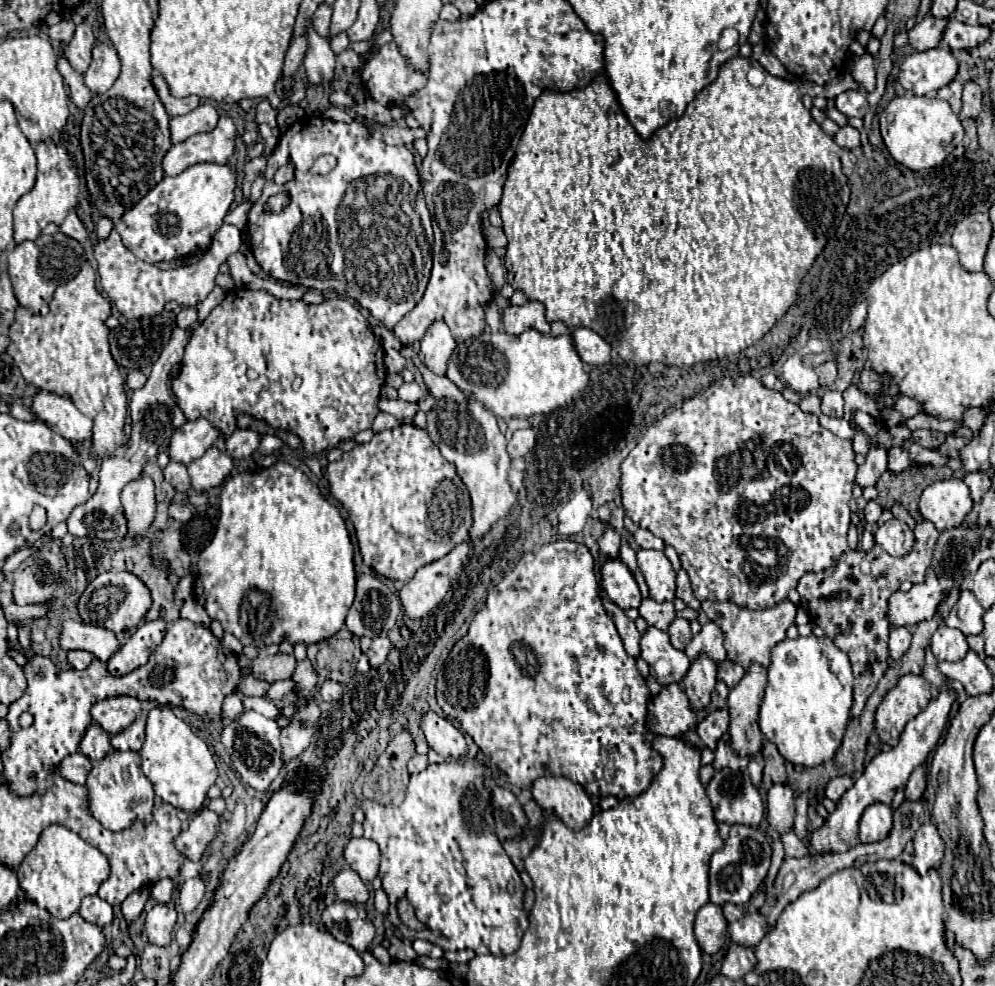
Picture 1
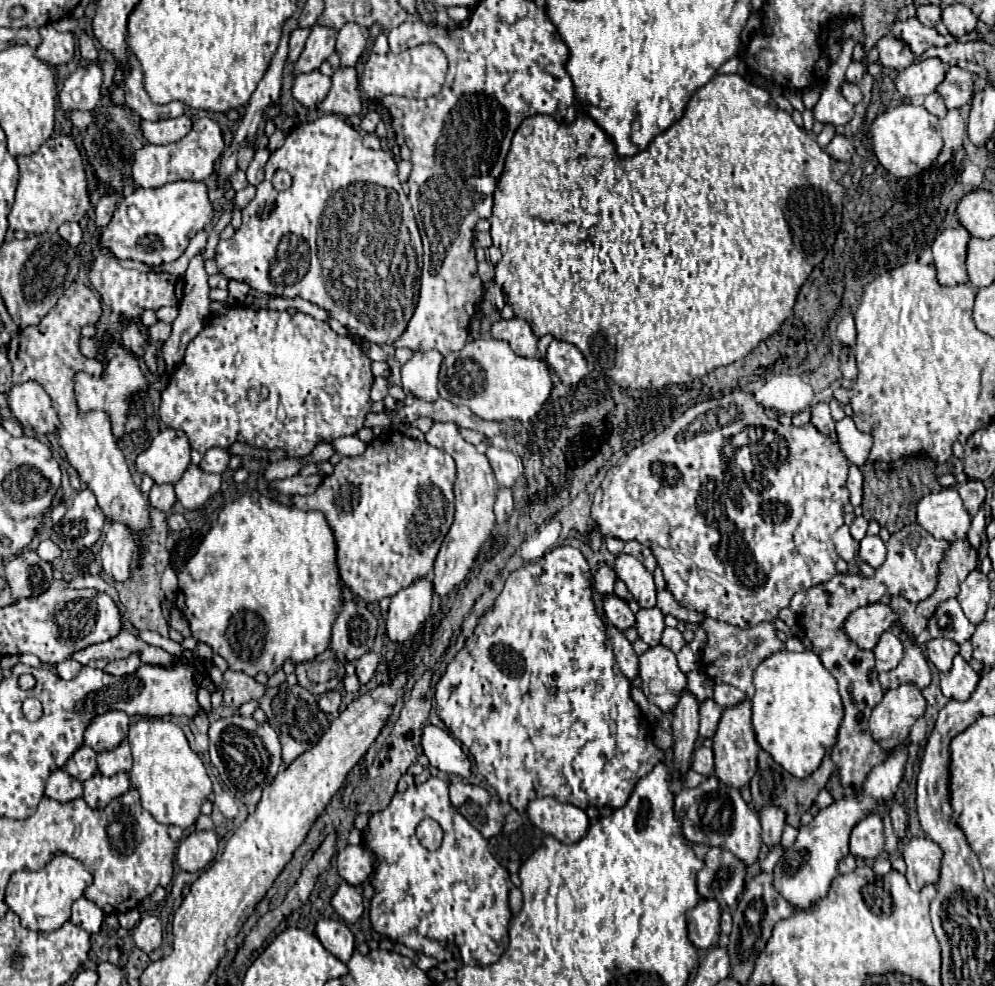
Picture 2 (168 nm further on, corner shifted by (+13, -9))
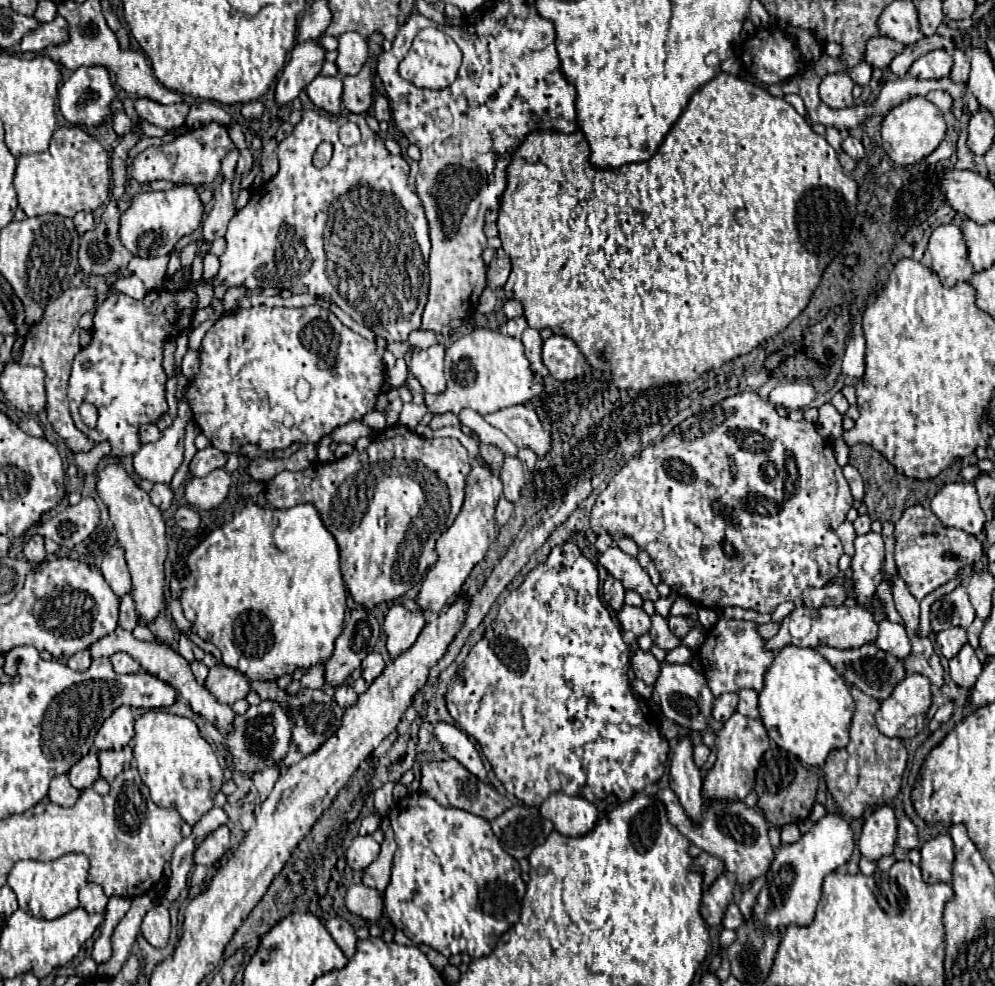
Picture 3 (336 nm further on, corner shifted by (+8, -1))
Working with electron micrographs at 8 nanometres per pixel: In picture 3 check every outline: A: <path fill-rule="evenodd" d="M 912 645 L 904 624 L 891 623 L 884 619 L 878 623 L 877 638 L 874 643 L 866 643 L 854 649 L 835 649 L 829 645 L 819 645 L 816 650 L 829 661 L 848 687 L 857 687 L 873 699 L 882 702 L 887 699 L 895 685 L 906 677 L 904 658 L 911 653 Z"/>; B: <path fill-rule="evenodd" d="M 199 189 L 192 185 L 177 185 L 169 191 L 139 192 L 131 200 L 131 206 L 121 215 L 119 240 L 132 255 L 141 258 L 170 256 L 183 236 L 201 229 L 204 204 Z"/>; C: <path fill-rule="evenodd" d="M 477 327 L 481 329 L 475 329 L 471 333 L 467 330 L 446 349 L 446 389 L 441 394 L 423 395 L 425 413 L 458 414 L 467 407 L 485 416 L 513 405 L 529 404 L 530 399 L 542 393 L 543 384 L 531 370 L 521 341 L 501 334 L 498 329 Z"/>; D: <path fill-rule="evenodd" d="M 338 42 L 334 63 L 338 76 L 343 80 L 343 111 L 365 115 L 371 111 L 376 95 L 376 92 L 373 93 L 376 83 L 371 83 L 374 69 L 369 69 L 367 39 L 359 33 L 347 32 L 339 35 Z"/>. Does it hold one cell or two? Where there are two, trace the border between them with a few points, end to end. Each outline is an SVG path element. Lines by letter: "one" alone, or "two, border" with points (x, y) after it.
A: two, border (873, 644), (888, 652), (903, 659)
B: one
C: one
D: two, border (368, 63), (357, 73), (341, 77)

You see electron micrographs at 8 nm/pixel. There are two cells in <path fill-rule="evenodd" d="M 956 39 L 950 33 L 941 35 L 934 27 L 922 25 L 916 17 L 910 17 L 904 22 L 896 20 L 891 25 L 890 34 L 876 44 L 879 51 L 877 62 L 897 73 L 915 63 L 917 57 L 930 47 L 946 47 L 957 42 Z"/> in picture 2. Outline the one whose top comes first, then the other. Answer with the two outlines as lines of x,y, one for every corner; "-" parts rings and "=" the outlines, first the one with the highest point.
910,17
904,22
896,20
891,25
890,34
907,43
917,57
920,57
930,47
946,47
946,45
957,42
956,36
950,33
941,35
934,27
922,25
916,17
=
892,34
882,37
876,45
879,51
877,62
884,68
892,68
895,73
917,61
917,56
912,52
910,46

